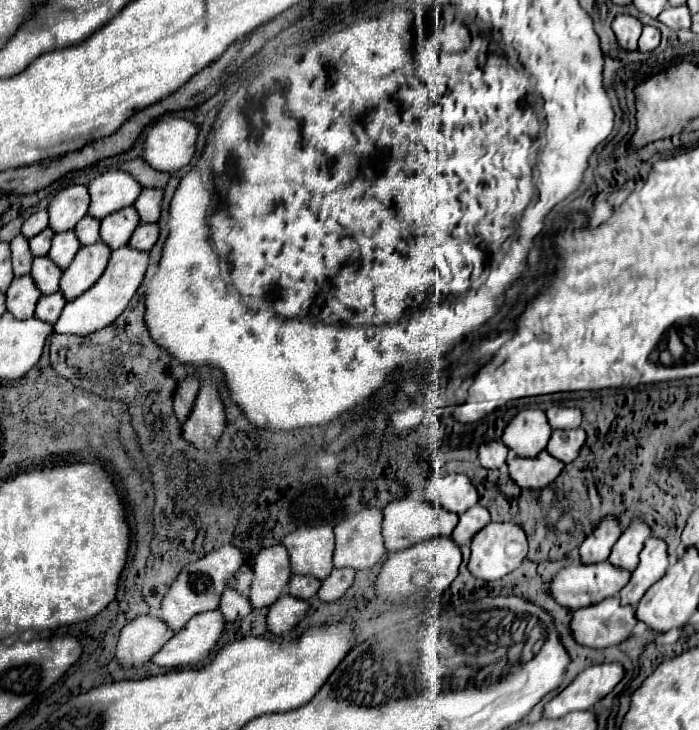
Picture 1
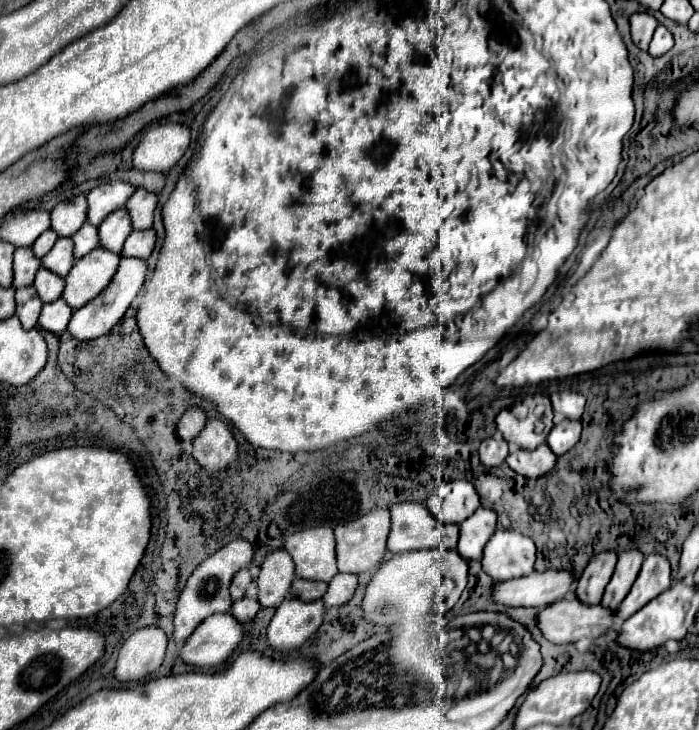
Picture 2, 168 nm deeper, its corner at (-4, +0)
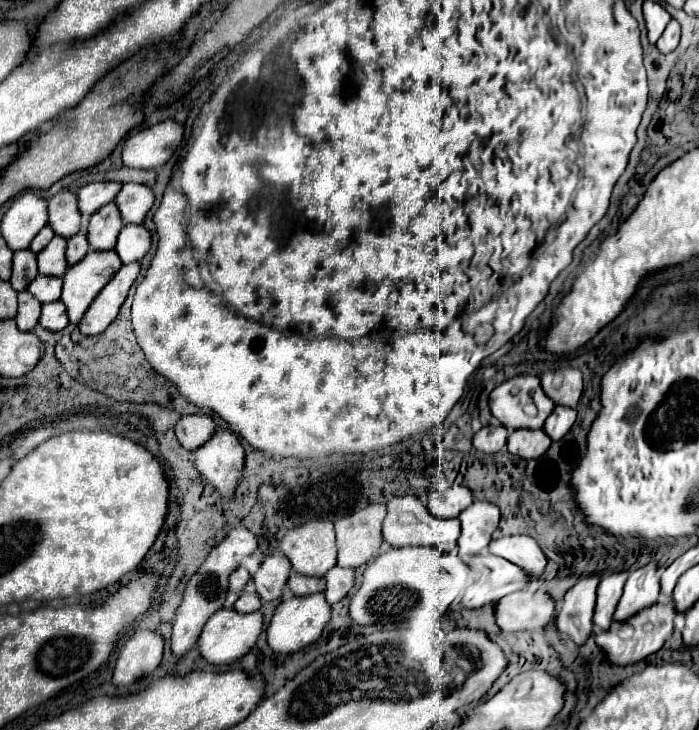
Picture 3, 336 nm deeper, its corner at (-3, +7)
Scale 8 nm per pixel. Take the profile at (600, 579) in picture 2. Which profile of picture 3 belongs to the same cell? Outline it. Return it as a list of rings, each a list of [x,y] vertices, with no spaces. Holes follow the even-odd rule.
[[[585,578],[581,582],[577,582],[577,586],[573,586],[565,598],[563,598],[563,604],[561,604],[561,612],[557,614],[557,630],[561,636],[569,636],[573,644],[577,646],[583,646],[591,634],[593,634],[593,608],[595,608],[595,590],[597,590],[597,584],[599,584],[599,578]]]

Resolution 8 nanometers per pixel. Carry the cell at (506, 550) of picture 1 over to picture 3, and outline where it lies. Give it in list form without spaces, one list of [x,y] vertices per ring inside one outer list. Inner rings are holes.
[[[507,536],[493,540],[489,544],[489,552],[513,562],[533,580],[537,580],[547,566],[547,558],[531,536]]]

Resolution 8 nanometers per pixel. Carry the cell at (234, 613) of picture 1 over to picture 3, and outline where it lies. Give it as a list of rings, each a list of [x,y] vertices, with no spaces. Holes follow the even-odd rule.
[[[243,592],[241,596],[239,596],[239,600],[235,602],[235,610],[237,612],[257,612],[261,608],[261,600],[259,600],[259,596],[257,594],[247,594],[247,592]]]

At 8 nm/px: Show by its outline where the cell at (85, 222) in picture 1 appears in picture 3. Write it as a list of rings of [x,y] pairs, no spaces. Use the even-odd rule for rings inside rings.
[[[79,232],[67,240],[67,264],[69,266],[73,266],[81,258],[85,258],[87,252],[89,252],[89,242],[85,238],[85,232]]]

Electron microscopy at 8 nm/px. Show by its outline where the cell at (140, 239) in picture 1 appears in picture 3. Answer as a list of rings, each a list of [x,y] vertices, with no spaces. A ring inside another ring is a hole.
[[[125,224],[121,228],[115,252],[119,254],[123,264],[139,262],[149,252],[149,248],[151,248],[151,234],[147,232],[145,226]]]

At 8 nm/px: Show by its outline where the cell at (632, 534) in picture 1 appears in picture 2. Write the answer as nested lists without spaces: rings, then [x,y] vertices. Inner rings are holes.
[[[626,549],[618,553],[618,563],[616,563],[616,571],[610,579],[610,583],[606,585],[602,603],[610,605],[612,609],[616,609],[620,605],[620,601],[624,601],[626,593],[630,591],[632,583],[638,577],[640,565],[644,561],[644,553],[640,553],[640,549]]]

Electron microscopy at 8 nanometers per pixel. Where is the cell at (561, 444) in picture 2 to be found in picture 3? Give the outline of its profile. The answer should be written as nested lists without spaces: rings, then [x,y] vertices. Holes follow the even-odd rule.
[[[555,406],[553,412],[549,414],[549,418],[545,420],[543,430],[547,432],[547,436],[549,436],[551,440],[559,440],[559,438],[563,438],[563,436],[569,432],[569,428],[571,428],[573,422],[575,422],[575,418],[577,418],[577,412],[575,412],[573,408]]]

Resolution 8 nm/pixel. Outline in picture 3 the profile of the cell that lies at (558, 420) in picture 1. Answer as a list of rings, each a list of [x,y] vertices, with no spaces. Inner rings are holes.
[[[563,366],[541,374],[541,386],[555,404],[575,408],[583,390],[583,374],[579,368]]]

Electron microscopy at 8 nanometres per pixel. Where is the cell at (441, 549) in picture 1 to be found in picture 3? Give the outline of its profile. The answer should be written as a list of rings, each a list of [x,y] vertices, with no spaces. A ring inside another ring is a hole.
[[[431,546],[393,548],[377,556],[365,570],[361,588],[355,592],[349,614],[357,624],[405,622],[419,606],[431,606],[431,632],[439,630],[449,604],[465,588],[465,564],[455,554],[443,554]]]

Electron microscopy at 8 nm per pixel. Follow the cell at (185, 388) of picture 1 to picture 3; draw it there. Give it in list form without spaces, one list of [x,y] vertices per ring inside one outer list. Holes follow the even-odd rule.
[[[183,416],[175,426],[175,434],[185,450],[197,450],[215,434],[215,422],[209,416]]]

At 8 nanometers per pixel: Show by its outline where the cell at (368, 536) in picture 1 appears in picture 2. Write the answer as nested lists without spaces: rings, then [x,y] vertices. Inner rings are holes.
[[[376,509],[356,521],[350,521],[346,525],[338,525],[334,531],[336,531],[338,571],[364,573],[372,567],[376,567],[386,553],[386,537],[390,531],[390,513],[388,513],[388,509]]]

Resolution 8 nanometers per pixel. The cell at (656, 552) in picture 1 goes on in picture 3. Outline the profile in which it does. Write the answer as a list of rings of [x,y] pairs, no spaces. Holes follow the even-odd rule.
[[[649,564],[643,566],[641,570],[635,570],[627,582],[625,582],[625,590],[623,596],[617,604],[615,610],[615,620],[617,622],[625,622],[631,616],[635,616],[637,612],[641,612],[643,608],[649,608],[657,602],[659,596],[659,578],[657,578],[657,564]]]

